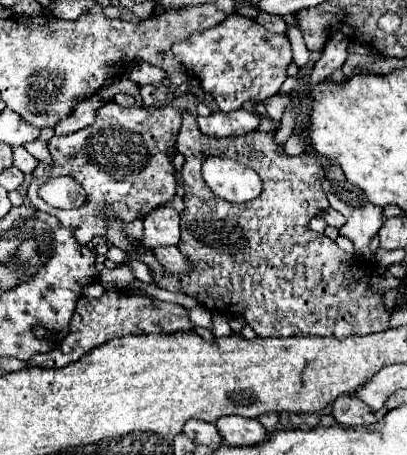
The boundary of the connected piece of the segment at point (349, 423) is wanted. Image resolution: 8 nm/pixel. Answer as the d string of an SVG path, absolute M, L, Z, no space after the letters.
M342 395L332 405L332 417L344 425L344 427L356 427L356 425L372 425L378 419L382 419L388 413L388 409L380 409L376 413L368 411L366 405L356 395Z

